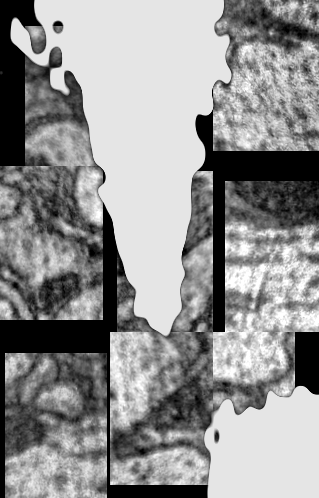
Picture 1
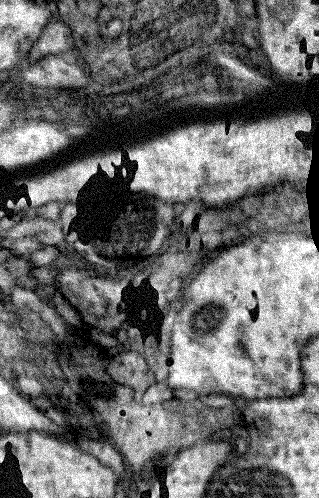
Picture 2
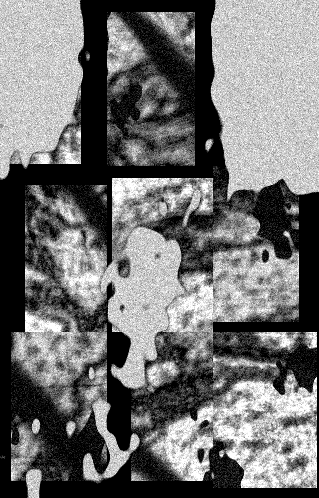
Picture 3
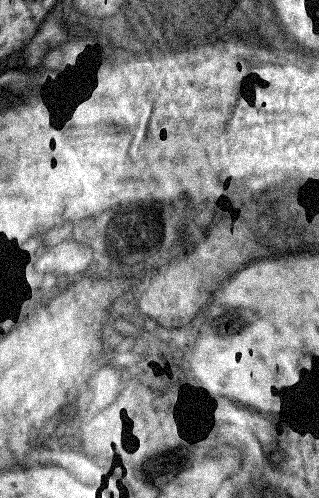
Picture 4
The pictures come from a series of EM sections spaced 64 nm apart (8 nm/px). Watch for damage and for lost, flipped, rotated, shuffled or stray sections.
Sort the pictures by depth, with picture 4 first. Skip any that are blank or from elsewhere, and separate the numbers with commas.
4, 1, 3, 2

